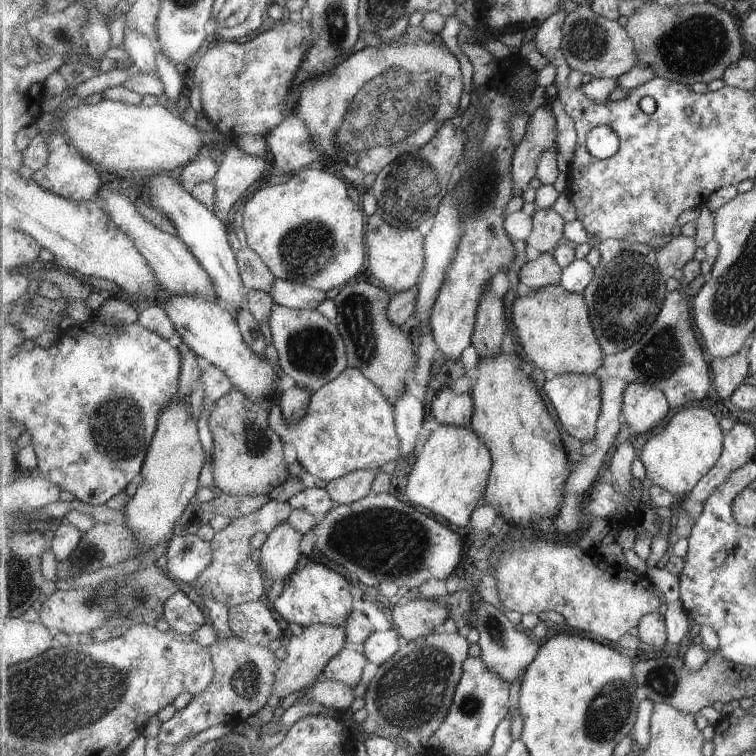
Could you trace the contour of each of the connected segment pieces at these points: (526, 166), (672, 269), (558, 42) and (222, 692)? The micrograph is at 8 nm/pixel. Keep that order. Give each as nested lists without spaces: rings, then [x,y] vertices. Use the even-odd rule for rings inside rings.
[[[551,104],[536,108],[530,116],[527,132],[518,144],[512,162],[516,188],[526,190],[533,177],[537,177],[538,166],[543,155],[556,146],[557,118]]]
[[[683,234],[666,243],[661,251],[657,252],[665,276],[681,282],[684,278],[684,266],[693,259],[697,250],[699,247],[695,244],[695,240]]]
[[[561,9],[537,28],[532,38],[537,51],[548,59],[554,52],[563,53],[564,34],[562,28],[567,15],[568,13]]]
[[[234,634],[226,641],[217,636],[215,644],[210,646],[210,651],[216,664],[214,681],[206,692],[194,698],[187,708],[176,711],[168,721],[161,724],[157,735],[160,743],[178,745],[217,724],[226,724],[232,728],[242,722],[251,722],[253,716],[261,712],[270,701],[281,664],[268,647],[249,644]]]

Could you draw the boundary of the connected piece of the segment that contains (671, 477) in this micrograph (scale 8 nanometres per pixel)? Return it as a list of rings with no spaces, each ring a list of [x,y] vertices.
[[[683,407],[673,415],[661,433],[643,439],[639,443],[642,450],[640,460],[652,484],[675,496],[688,495],[722,456],[725,431],[719,419],[707,408]]]

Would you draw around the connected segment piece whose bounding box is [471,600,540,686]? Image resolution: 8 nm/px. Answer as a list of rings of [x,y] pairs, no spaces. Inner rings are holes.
[[[480,601],[479,608],[472,611],[472,624],[479,631],[478,644],[481,648],[480,657],[487,663],[487,666],[505,679],[511,686],[517,679],[521,679],[527,667],[534,661],[540,651],[537,639],[530,633],[524,631],[519,625],[513,624],[505,613],[485,601]]]

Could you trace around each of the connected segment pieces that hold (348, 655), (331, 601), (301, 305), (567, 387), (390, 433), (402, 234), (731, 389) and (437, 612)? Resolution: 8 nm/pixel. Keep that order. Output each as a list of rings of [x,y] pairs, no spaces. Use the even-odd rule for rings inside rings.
[[[348,646],[325,665],[322,674],[334,681],[341,681],[350,687],[355,687],[363,680],[363,672],[368,658],[359,654],[353,646]]]
[[[308,561],[303,567],[297,569],[282,585],[282,591],[280,595],[274,600],[274,608],[278,612],[284,621],[291,622],[291,624],[297,623],[301,627],[305,628],[314,624],[330,624],[333,626],[345,625],[347,619],[351,616],[353,609],[353,594],[351,594],[351,580],[343,574],[339,574],[339,571],[335,572],[315,561]]]
[[[279,278],[274,282],[270,293],[277,305],[285,305],[292,309],[315,310],[327,300],[325,291]]]
[[[567,373],[556,375],[544,383],[542,389],[554,406],[561,424],[573,436],[592,443],[598,433],[598,418],[602,413],[602,380],[596,373],[586,375]]]
[[[348,366],[336,379],[312,394],[307,416],[297,427],[288,426],[279,402],[270,410],[270,425],[284,442],[294,446],[301,466],[328,483],[359,469],[377,471],[389,460],[401,457],[394,406],[363,371]]]
[[[379,213],[368,217],[366,224],[367,269],[373,278],[382,282],[383,286],[392,294],[412,289],[420,284],[421,274],[426,268],[426,238],[417,229],[394,227]]]
[[[746,351],[724,359],[712,358],[711,370],[715,390],[723,400],[729,400],[743,383],[750,380],[750,364]]]
[[[416,595],[405,605],[393,607],[392,612],[394,626],[407,641],[421,641],[449,618],[449,610],[445,605]]]

